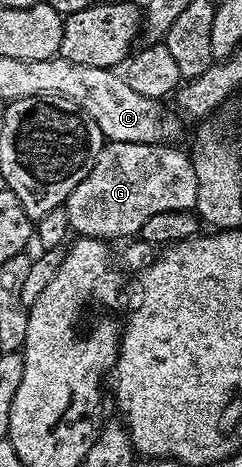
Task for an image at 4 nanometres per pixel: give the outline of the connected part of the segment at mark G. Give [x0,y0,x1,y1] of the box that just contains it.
[66,142,198,241]

